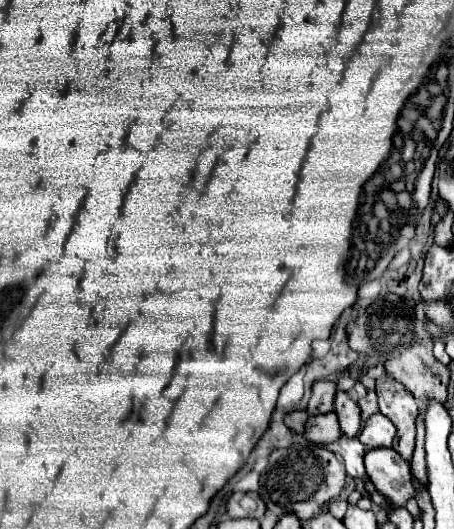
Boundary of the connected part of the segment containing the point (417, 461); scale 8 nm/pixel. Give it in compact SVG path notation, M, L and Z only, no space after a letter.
M417 421L417 447L411 461L411 473L419 481L419 485L427 485L425 469L427 467L425 467L425 449L423 449L423 421Z

